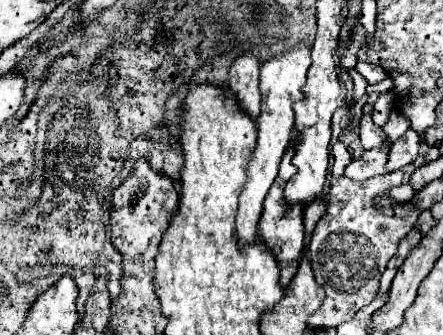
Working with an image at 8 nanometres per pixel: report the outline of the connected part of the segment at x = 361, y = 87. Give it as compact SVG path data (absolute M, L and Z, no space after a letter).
M350 68L350 76L352 76L352 80L354 80L354 100L358 100L358 98L362 98L362 96L366 94L368 82L366 82L354 68Z

